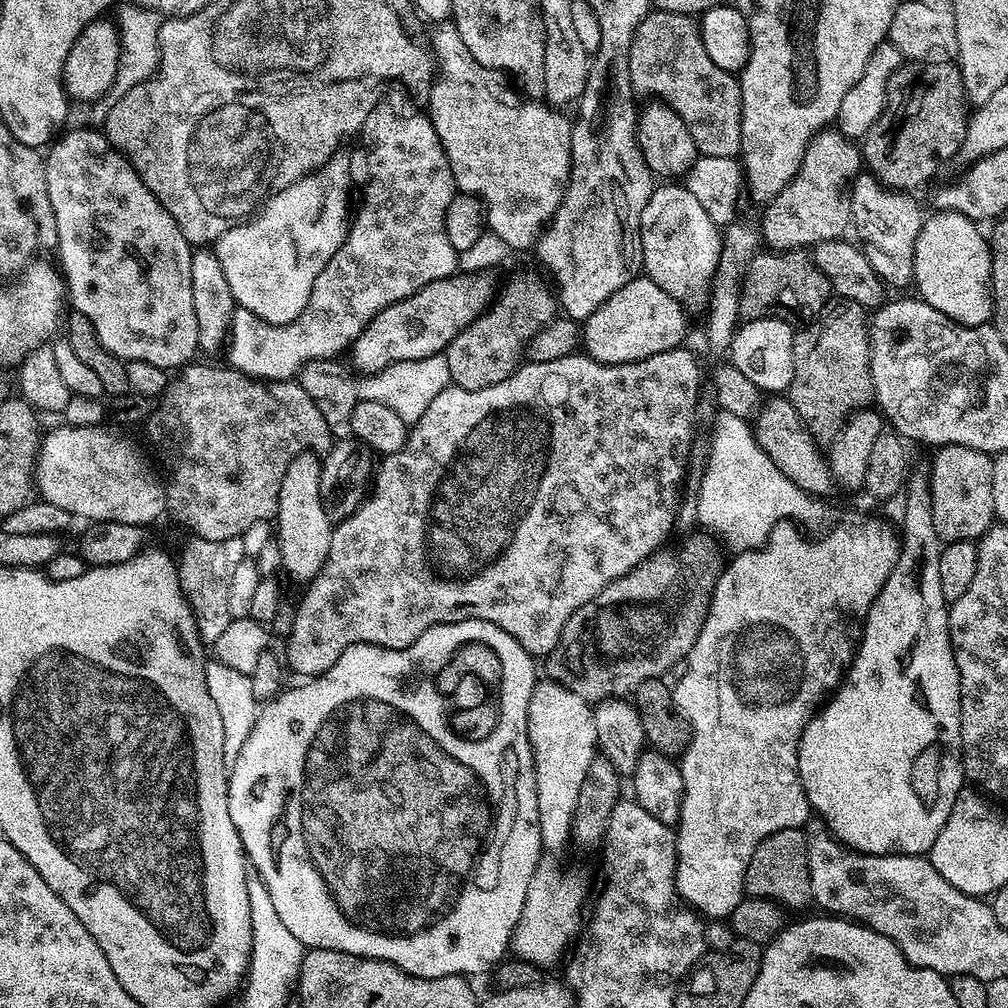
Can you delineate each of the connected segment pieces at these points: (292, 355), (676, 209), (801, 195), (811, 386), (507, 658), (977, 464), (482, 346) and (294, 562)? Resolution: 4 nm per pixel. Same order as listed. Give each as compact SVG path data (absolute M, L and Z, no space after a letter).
M377 106L374 111L366 118L362 129L362 137L368 143L368 185L364 188L364 201L360 204L360 209L355 209L354 215L351 217L348 226L348 236L342 242L342 246L338 246L338 250L328 262L326 266L322 266L322 274L318 274L318 278L314 278L314 290L310 294L310 302L306 302L306 310L302 310L302 314L298 314L298 318L294 318L294 322L289 324L268 324L262 318L252 316L250 310L237 307L232 314L232 321L228 329L226 339L226 350L228 348L227 363L236 371L241 372L243 376L251 377L254 380L271 382L273 380L291 380L299 377L301 372L308 363L315 360L331 360L339 357L339 352L351 349L352 344L358 338L358 334L362 334L362 330L366 330L369 322L376 317L379 312L386 310L386 306L390 306L399 300L405 300L410 294L414 294L418 290L422 290L422 286L430 286L430 282L438 282L442 278L453 275L458 268L458 253L454 246L450 244L450 239L446 234L446 212L450 206L452 197L458 192L452 171L450 170L450 162L446 158L446 154L442 150L442 142L438 138L438 134L434 130L431 119L427 115L421 116L396 116L396 112L392 108L384 108L385 106Z
M678 185L677 186L662 186L655 187L651 199L646 204L646 209L643 211L642 218L640 219L640 240L643 242L643 271L647 274L648 278L655 282L656 285L662 286L664 290L677 298L684 298L684 295L690 294L702 286L707 287L711 283L713 274L717 270L717 266L720 264L721 250L723 248L723 233L714 222L710 221L710 216L706 210L699 205L698 198L694 194L690 194L687 188Z
M821 130L816 133L815 136L809 140L808 145L806 146L806 154L802 158L802 162L798 166L798 170L794 174L794 178L781 190L777 196L775 196L770 203L767 205L766 211L764 214L764 232L762 228L762 240L764 240L769 249L772 250L804 250L809 246L815 246L826 242L827 240L839 240L845 235L844 231L849 231L851 222L852 222L852 186L851 181L855 180L857 176L860 175L862 171L862 152L858 147L857 141L851 136L844 135L843 132L839 130Z
M833 298L810 326L793 335L794 378L786 398L804 419L808 433L818 442L831 441L853 412L873 399L870 374L869 313L853 300Z
M463 620L457 624L435 624L426 634L418 637L408 648L383 648L377 644L355 644L350 646L320 676L314 676L300 682L297 688L289 687L281 691L275 700L267 701L263 705L262 711L256 718L256 725L253 732L246 740L242 752L238 754L237 761L231 766L228 772L228 809L230 810L230 822L240 835L240 841L244 847L245 857L256 867L266 890L270 890L270 899L274 902L274 910L282 918L282 922L290 929L290 934L302 942L305 949L325 948L326 950L338 950L339 952L349 952L355 956L369 956L375 960L389 960L394 966L398 966L403 972L409 972L411 976L421 976L422 978L442 978L443 976L466 976L475 977L475 972L484 972L495 969L501 960L505 959L512 942L512 931L516 929L518 918L522 914L524 903L520 901L520 896L516 900L504 900L500 892L496 892L496 856L500 856L500 844L504 844L504 836L510 835L510 826L516 816L512 813L512 796L488 796L488 788L496 788L496 764L504 764L504 740L496 740L496 748L456 748L456 740L448 740L452 732L448 732L448 726L452 730L452 724L446 724L446 716L478 716L480 710L480 700L526 700L526 706L530 706L532 692L538 683L534 658L518 641L506 630L502 630L497 624L491 624L485 620Z
M945 444L935 449L936 457L932 460L932 473L928 476L926 481L926 487L928 493L932 495L932 513L934 514L934 530L940 535L941 541L951 542L953 540L971 540L973 542L979 541L980 537L992 527L996 520L996 514L994 510L994 499L993 499L993 457L989 453L983 452L982 450L974 450L970 446L962 446L961 444Z
M532 268L514 273L505 282L504 289L495 293L487 310L450 341L442 355L446 358L446 366L450 366L450 378L455 387L486 390L486 386L506 382L506 378L525 363L531 341L558 316L557 293L541 276Z
M303 452L286 466L286 478L282 478L280 505L274 517L274 536L282 550L282 568L296 580L311 582L324 569L330 554L330 538L334 527L333 517L324 509L320 496L320 466L317 453Z

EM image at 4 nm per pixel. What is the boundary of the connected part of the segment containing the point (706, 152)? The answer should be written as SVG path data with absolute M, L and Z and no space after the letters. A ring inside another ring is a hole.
M653 10L640 23L638 38L628 59L637 93L654 92L686 122L701 156L736 158L742 138L742 94L739 79L722 70L702 46L699 23L691 16Z

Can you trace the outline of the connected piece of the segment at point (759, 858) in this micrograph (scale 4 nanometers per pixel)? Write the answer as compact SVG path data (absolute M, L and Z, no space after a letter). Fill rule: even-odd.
M800 830L776 832L760 843L758 850L754 850L754 858L750 858L750 866L746 866L744 871L744 891L749 897L770 900L784 910L810 904L812 891L807 835Z

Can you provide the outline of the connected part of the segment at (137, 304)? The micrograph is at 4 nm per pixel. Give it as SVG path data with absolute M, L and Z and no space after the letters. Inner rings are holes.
M76 128L73 132L67 132L65 131L47 149L44 166L46 186L50 194L50 206L54 206L54 222L58 230L55 251L60 252L60 264L64 267L62 279L66 285L67 299L75 311L86 314L86 318L90 318L90 322L94 322L94 330L98 330L98 338L102 342L102 346L106 346L106 350L110 350L121 360L154 362L154 366L162 366L166 370L179 370L195 357L192 355L197 355L200 346L198 314L194 314L194 297L190 291L190 262L194 251L193 245L189 244L182 234L178 222L174 222L172 215L162 206L162 202L158 202L158 198L144 185L139 173L136 172L135 165L128 160L124 153L111 144L103 131L91 132L88 128Z

